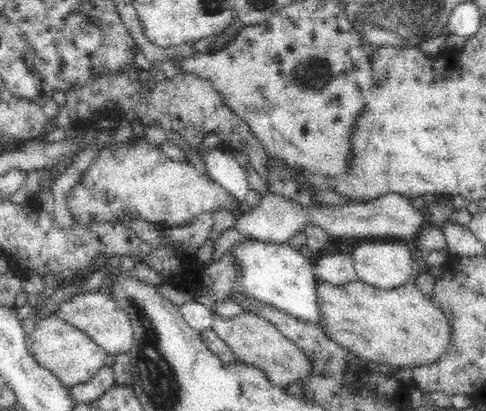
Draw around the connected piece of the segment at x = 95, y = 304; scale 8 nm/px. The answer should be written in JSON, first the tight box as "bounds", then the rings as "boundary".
{"bounds":[54,290,134,355],"boundary":[[[102,290],[96,292],[77,293],[70,300],[59,302],[54,314],[59,314],[65,322],[72,323],[79,330],[89,335],[105,352],[118,355],[127,353],[134,341],[131,318],[127,311],[119,306],[115,298],[104,294]]]}

